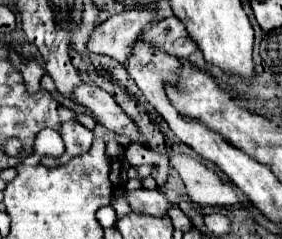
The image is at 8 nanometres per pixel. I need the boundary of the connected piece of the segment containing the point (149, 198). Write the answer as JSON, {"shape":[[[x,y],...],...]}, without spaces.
{"shape":[[[135,190],[135,192],[127,192],[129,196],[129,204],[133,212],[141,212],[141,214],[153,214],[153,216],[167,216],[169,208],[173,208],[173,204],[167,200],[167,196],[161,190]]]}

